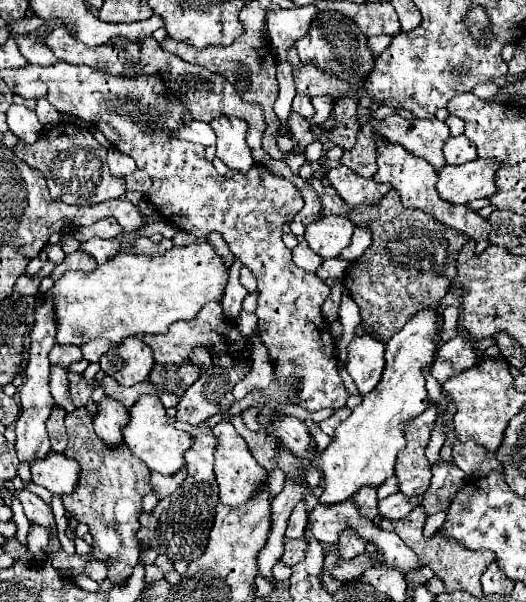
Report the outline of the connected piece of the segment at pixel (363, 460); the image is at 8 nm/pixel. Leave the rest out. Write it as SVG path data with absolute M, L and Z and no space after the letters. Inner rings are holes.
M424 307L414 313L410 323L402 327L386 343L386 367L374 391L362 397L362 403L352 409L352 415L342 421L332 437L332 443L320 453L318 467L324 479L320 503L340 503L350 499L360 487L378 487L394 475L398 451L406 445L406 425L428 407L424 371L434 365L440 347L440 309Z

